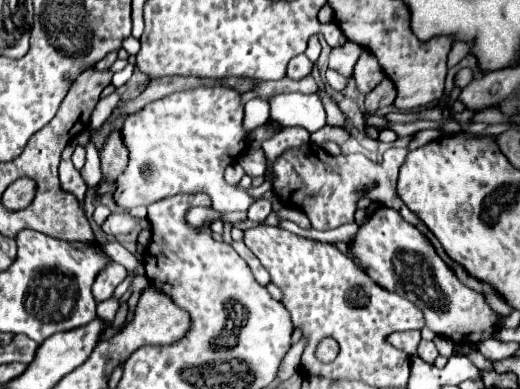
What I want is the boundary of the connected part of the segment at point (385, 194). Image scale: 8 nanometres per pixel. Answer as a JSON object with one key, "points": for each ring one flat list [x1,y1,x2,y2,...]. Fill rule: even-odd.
{"points":[[316,144,290,148,274,162,274,192,286,206,296,206,304,210,312,222,312,228,316,230,330,230,340,224,353,222,358,198,368,196,370,200,378,200,384,206,400,210,402,218,416,226,430,243,438,248,438,242,434,234,428,230,428,226,398,196,398,175,406,154,407,148,391,147,384,153,381,164,368,160,366,156,332,156]]}

